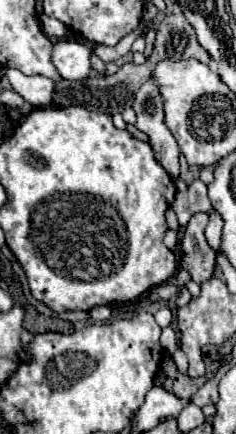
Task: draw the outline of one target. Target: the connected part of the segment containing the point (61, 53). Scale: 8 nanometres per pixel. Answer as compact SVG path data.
M54 42L52 60L60 76L66 80L84 80L90 72L90 48L82 42Z

